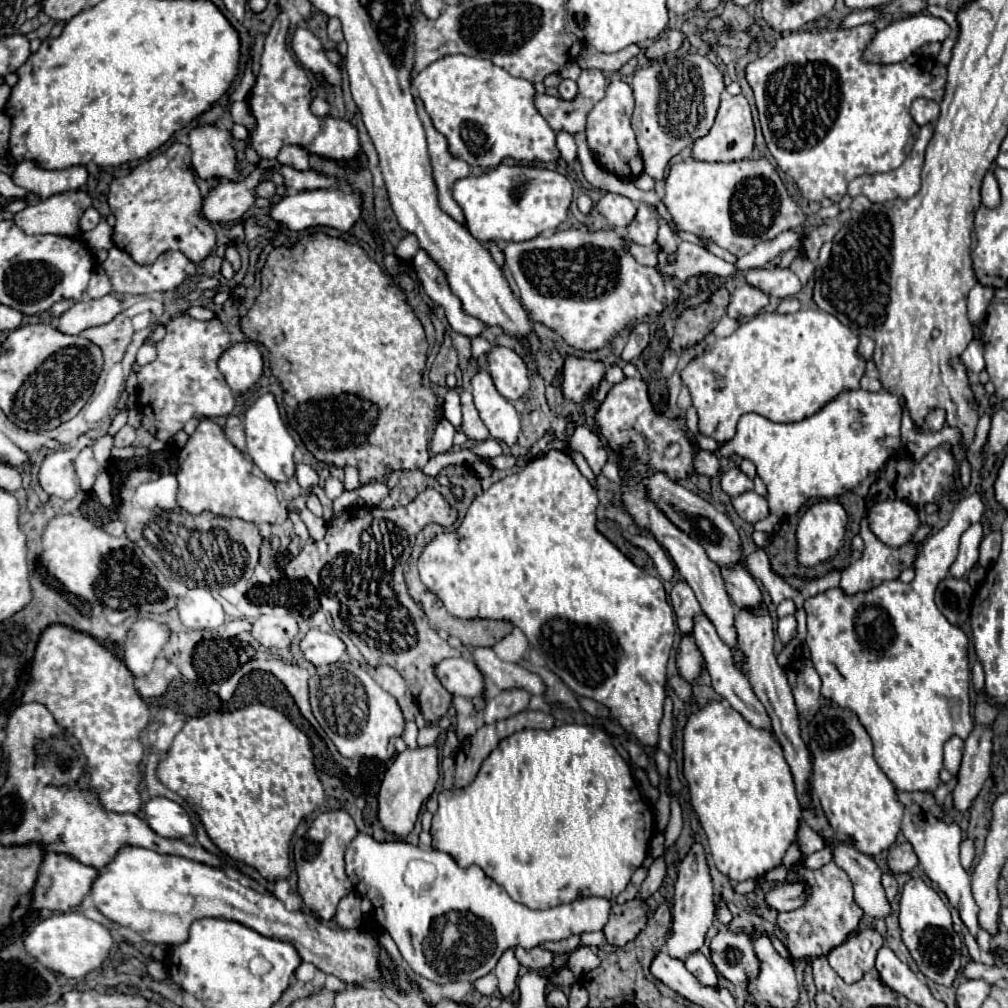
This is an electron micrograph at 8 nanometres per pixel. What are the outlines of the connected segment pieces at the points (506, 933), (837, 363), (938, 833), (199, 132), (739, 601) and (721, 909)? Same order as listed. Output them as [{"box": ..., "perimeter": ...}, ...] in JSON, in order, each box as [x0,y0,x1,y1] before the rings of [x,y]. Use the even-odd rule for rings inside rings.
[{"box":[345,832,609,984],"perimeter":[[[359,832],[345,854],[347,876],[355,888],[367,888],[379,902],[379,928],[389,932],[409,968],[435,982],[447,984],[455,980],[475,982],[489,974],[499,956],[517,944],[535,948],[547,940],[565,940],[571,934],[603,930],[609,916],[609,902],[605,898],[581,898],[549,910],[531,910],[513,902],[509,894],[495,884],[479,866],[461,868],[449,854],[435,848],[421,848],[405,840],[375,840]],[[421,858],[437,868],[437,880],[431,890],[415,894],[403,884],[407,862]]]},{"box":[681,310,867,444],"perimeter":[[[799,310],[795,314],[759,314],[741,324],[731,336],[715,340],[713,348],[695,358],[683,372],[681,380],[689,388],[693,408],[699,416],[699,434],[715,438],[719,444],[735,436],[739,418],[747,412],[765,416],[771,422],[787,424],[801,422],[821,410],[827,402],[835,400],[843,390],[857,390],[865,374],[867,360],[857,354],[859,338],[843,326],[833,314],[821,310]]]},{"box":[899,792,981,938],"perimeter":[[[899,792],[899,800],[905,806],[905,818],[903,818],[903,834],[913,844],[915,854],[919,856],[919,862],[923,864],[925,874],[941,888],[941,892],[949,898],[951,906],[959,912],[963,924],[969,928],[969,932],[977,938],[981,932],[977,914],[979,906],[973,900],[969,874],[963,870],[959,862],[959,844],[961,844],[961,830],[955,822],[943,822],[943,808],[935,804],[933,794],[929,792]]]},{"box":[189,126,243,182],"perimeter":[[[217,126],[195,128],[189,132],[189,146],[193,152],[193,168],[201,180],[239,182],[243,178],[229,132]]]},{"box":[721,564,763,606],"perimeter":[[[739,564],[735,566],[723,566],[721,568],[727,592],[735,606],[759,606],[763,602],[761,590],[757,582],[747,574],[747,570]]]},{"box":[715,896,733,926],"perimeter":[[[715,896],[715,906],[717,906],[717,920],[719,920],[719,924],[721,926],[729,926],[731,920],[733,920],[733,914],[731,914],[731,910],[727,908],[727,904],[725,904],[725,900],[721,896]]]}]

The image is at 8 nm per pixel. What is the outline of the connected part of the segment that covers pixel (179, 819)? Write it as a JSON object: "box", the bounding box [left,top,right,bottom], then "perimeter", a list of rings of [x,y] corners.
{"box":[145,798,193,838],"perimeter":[[[151,798],[145,806],[145,822],[163,838],[183,838],[193,834],[187,812],[169,798]]]}

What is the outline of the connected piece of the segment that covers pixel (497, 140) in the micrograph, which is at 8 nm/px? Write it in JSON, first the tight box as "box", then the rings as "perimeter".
{"box":[413,54,561,170],"perimeter":[[[463,54],[445,56],[429,64],[425,70],[421,70],[413,78],[413,88],[423,100],[435,130],[447,138],[447,144],[451,146],[451,154],[455,154],[455,158],[463,158],[469,166],[479,166],[483,170],[489,170],[499,166],[505,158],[513,158],[517,162],[521,160],[557,162],[561,158],[561,152],[555,146],[555,132],[533,106],[533,96],[535,96],[533,84],[511,76],[503,68],[495,66],[491,60],[463,56]]]}

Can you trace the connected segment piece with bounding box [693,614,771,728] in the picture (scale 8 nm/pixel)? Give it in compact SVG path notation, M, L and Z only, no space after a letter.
M697 614L697 616L695 616L693 638L695 638L695 644L698 649L700 649L703 660L705 660L705 666L706 669L709 670L711 684L713 684L715 692L717 692L719 696L723 696L737 712L741 712L753 726L757 726L757 728L771 728L769 716L767 716L763 704L759 702L759 698L753 694L747 676L737 669L733 662L730 648L723 644L723 641L719 638L717 632L715 632L715 626L713 626L703 614Z

